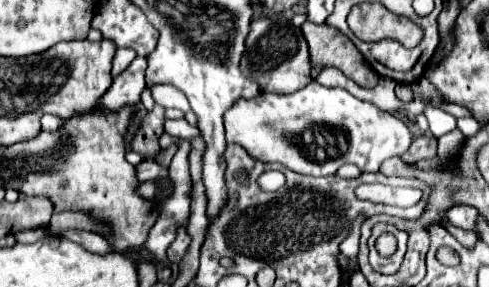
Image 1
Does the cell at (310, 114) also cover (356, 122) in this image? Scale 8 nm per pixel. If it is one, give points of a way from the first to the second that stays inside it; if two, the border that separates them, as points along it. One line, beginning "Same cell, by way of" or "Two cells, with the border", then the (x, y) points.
Same cell, by way of (336, 109)

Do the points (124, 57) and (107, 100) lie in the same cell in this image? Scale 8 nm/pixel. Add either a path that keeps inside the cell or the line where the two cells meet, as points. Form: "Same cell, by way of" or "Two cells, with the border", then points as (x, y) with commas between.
Two cells, with the border (114, 77), (121, 74), (121, 72), (123, 72), (125, 68), (128, 68), (129, 64), (131, 64), (131, 62), (133, 62), (133, 60), (137, 56)

